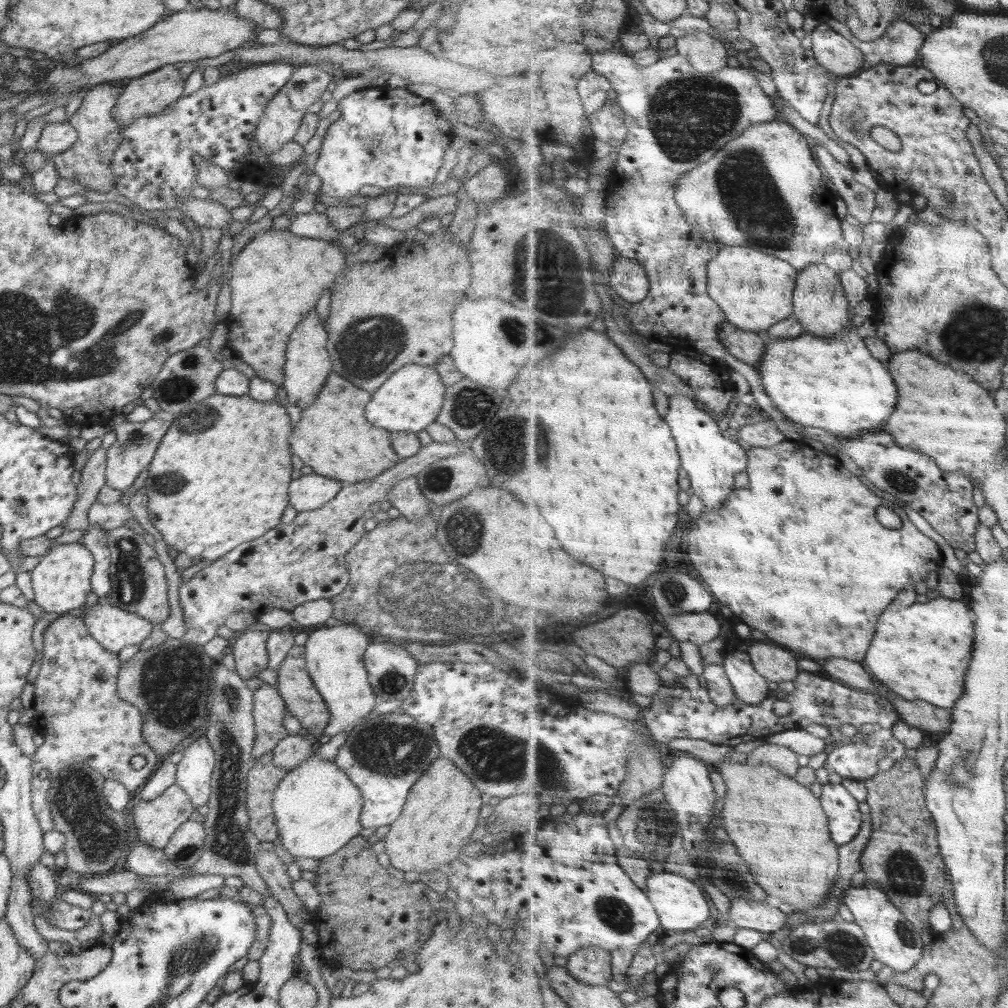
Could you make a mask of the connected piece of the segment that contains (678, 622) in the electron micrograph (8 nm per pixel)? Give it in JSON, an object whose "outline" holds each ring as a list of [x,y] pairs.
{"outline":[[[709,611],[680,614],[676,618],[663,621],[666,623],[667,630],[680,643],[687,641],[698,645],[708,644],[720,638],[722,632],[722,624],[718,622],[715,614]]]}

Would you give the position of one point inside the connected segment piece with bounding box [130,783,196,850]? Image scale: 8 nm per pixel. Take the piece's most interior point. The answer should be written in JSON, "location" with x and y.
{"location":[156,820]}

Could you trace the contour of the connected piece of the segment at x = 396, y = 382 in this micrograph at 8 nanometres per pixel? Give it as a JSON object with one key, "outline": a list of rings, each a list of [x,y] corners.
{"outline":[[[403,366],[392,373],[365,406],[365,418],[370,425],[389,432],[417,433],[436,422],[444,402],[445,384],[434,366]]]}

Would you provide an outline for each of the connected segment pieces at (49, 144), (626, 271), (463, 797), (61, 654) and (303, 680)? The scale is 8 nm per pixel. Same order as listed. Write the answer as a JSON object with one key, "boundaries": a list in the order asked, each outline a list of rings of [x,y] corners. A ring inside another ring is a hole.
{"boundaries":[[[[46,122],[38,139],[38,150],[52,157],[69,150],[77,140],[78,133],[69,122]]],[[[618,256],[610,282],[615,295],[627,305],[642,302],[651,293],[651,279],[645,265],[636,259]]],[[[445,757],[432,762],[426,774],[418,778],[415,784],[408,794],[400,818],[389,824],[389,832],[382,838],[386,843],[385,853],[389,856],[394,873],[401,875],[410,870],[418,873],[437,870],[442,873],[451,860],[462,854],[470,834],[476,828],[482,806],[480,792]]],[[[62,616],[54,620],[44,630],[43,642],[43,658],[40,662],[41,668],[38,678],[33,684],[35,696],[34,704],[31,707],[36,710],[33,724],[40,726],[38,732],[43,736],[44,741],[31,758],[33,772],[31,799],[34,814],[45,833],[55,828],[47,803],[49,782],[54,774],[66,770],[68,766],[84,763],[100,773],[105,779],[116,779],[121,782],[130,792],[148,782],[148,779],[156,772],[161,760],[144,740],[143,718],[140,716],[140,712],[132,704],[122,702],[117,694],[117,679],[121,667],[119,656],[108,652],[92,638],[84,620],[76,618],[76,616]],[[138,755],[146,759],[146,766],[140,770],[134,770],[130,760],[133,756]],[[43,770],[47,770],[50,776],[40,779],[38,774]]],[[[292,646],[284,662],[277,670],[277,690],[290,711],[305,729],[322,734],[323,728],[330,722],[330,713],[322,696],[314,687],[307,671],[305,646]]]]}

